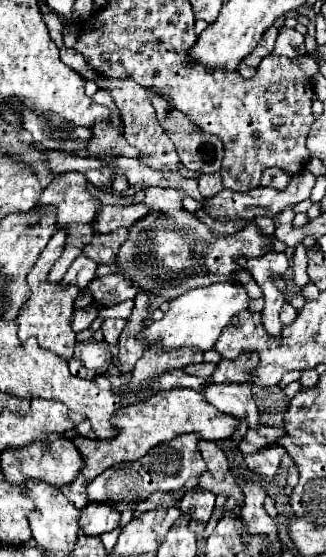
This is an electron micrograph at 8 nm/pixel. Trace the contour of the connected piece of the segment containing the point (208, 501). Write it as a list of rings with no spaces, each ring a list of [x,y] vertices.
[[[196,489],[194,493],[186,493],[180,501],[180,507],[182,511],[186,511],[186,507],[192,507],[192,529],[196,533],[202,533],[214,509],[214,493],[206,493],[200,489]]]

